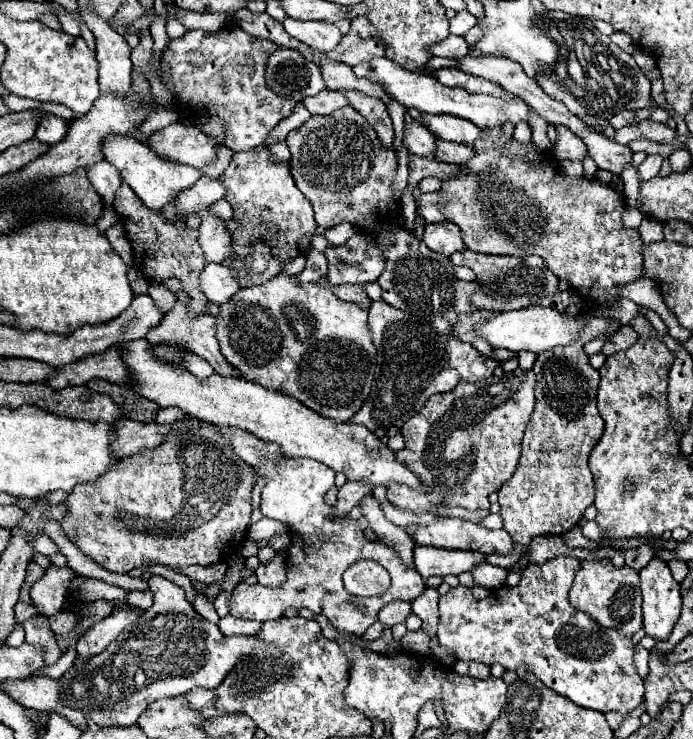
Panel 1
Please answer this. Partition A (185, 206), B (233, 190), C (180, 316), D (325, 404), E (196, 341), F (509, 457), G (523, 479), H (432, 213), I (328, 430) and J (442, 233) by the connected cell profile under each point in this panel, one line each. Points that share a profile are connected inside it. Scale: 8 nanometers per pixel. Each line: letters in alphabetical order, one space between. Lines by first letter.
A
B
C E
D
F
G
H
I
J

